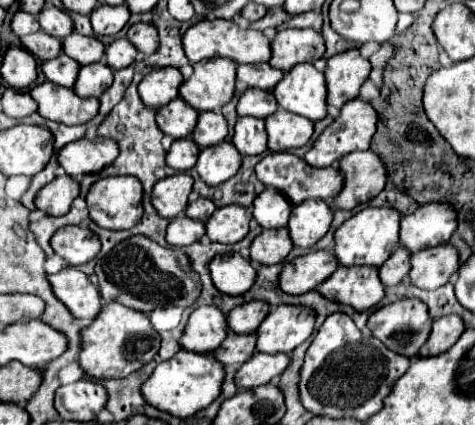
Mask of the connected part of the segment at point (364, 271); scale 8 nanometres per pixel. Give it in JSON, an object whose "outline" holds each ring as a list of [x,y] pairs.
{"outline":[[[338,266],[338,270],[324,280],[316,292],[332,302],[342,302],[358,312],[374,308],[384,296],[384,284],[374,266]]]}

